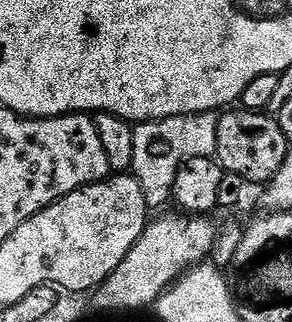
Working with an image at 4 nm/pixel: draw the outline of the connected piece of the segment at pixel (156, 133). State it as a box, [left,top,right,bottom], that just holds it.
[131,113,219,207]

